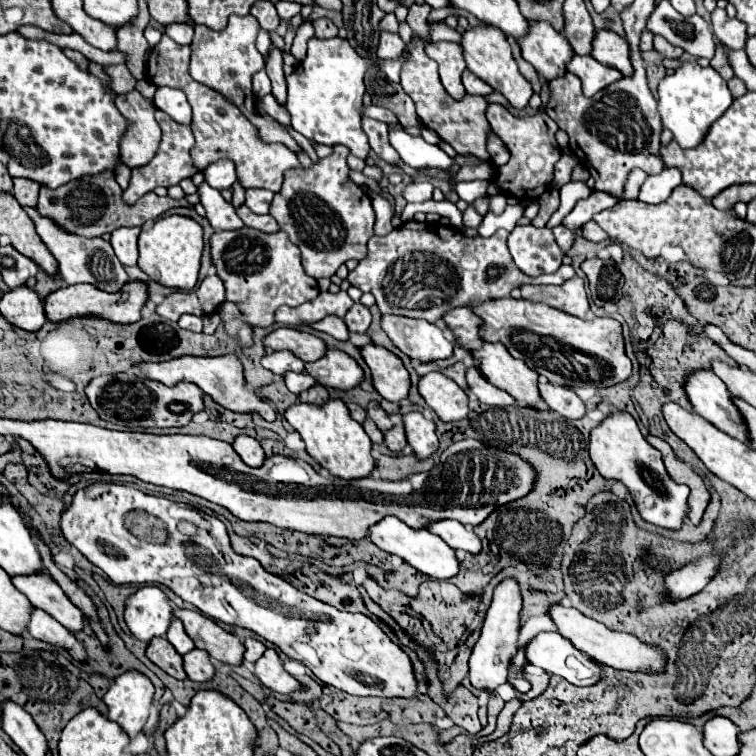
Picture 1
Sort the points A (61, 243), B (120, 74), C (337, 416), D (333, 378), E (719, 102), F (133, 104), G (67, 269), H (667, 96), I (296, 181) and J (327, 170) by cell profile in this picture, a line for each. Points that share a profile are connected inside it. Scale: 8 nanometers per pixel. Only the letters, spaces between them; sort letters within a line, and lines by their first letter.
A G
B
C
D
E H
F
I J

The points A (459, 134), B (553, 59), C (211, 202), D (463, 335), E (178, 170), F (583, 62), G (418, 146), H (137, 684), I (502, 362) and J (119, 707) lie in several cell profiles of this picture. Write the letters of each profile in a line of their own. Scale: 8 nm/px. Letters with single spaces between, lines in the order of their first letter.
A
B
C
D
E
F
G
H J
I

